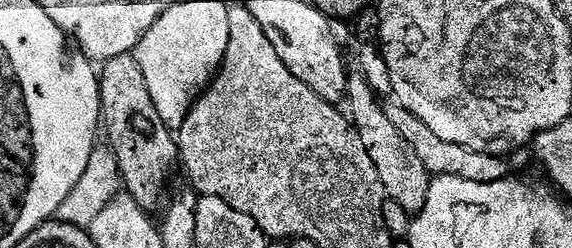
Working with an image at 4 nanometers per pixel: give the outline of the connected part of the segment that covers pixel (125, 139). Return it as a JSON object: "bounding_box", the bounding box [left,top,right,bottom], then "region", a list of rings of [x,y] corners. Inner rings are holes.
{"bounding_box":[98,53,179,210],"region":[[[133,53],[101,63],[98,91],[102,101],[100,122],[104,134],[110,137],[108,145],[118,161],[121,185],[125,193],[127,190],[144,209],[150,210],[158,201],[163,201],[170,169],[179,161],[175,135],[160,120],[156,104],[152,104],[152,96],[148,96],[144,72],[140,72]]]}

